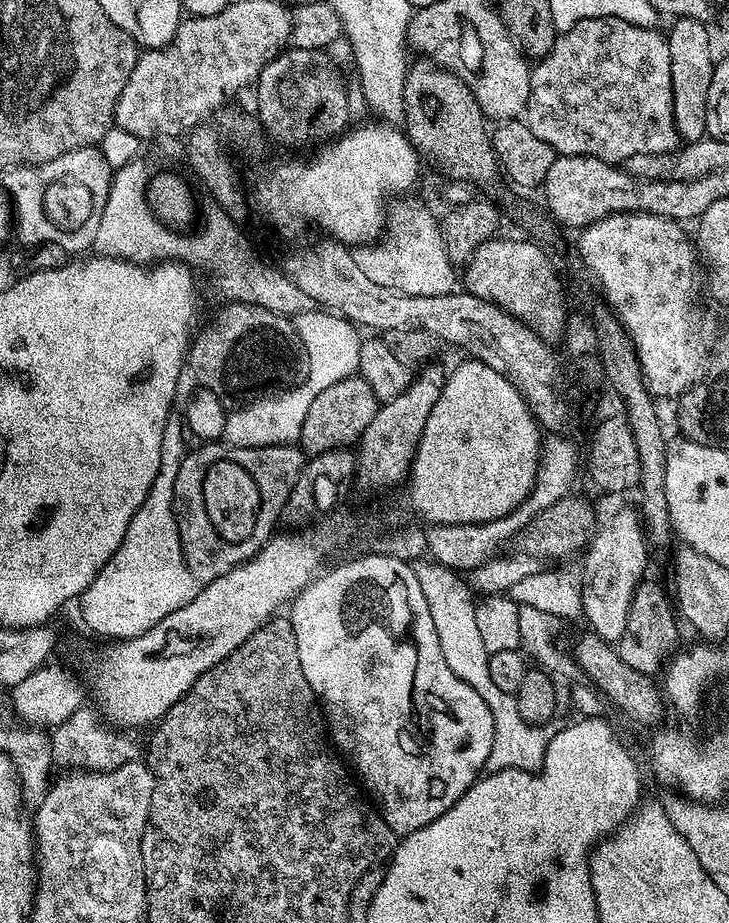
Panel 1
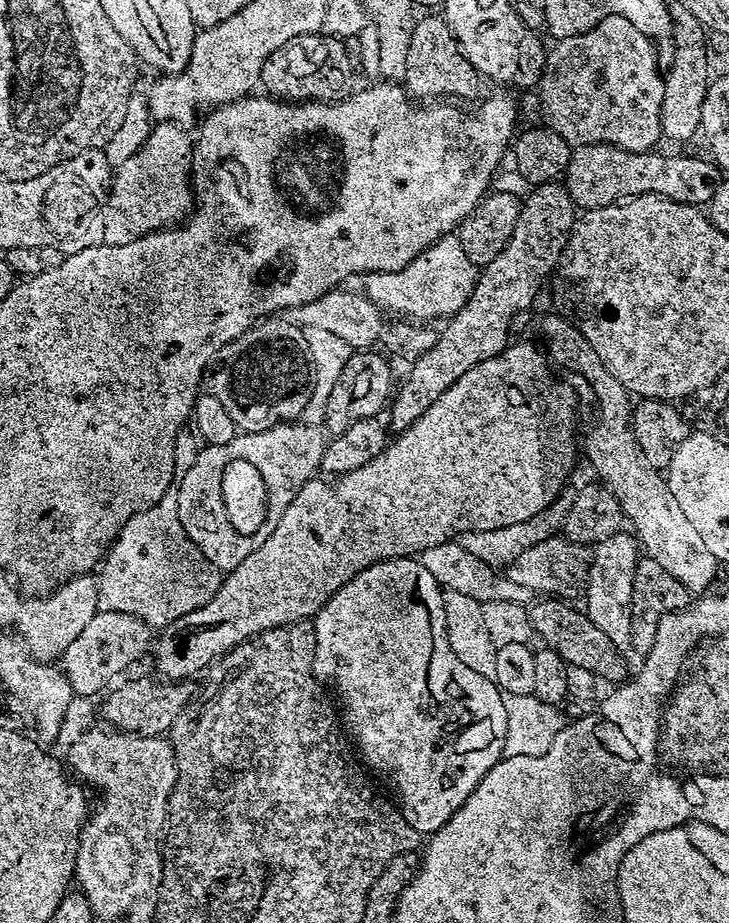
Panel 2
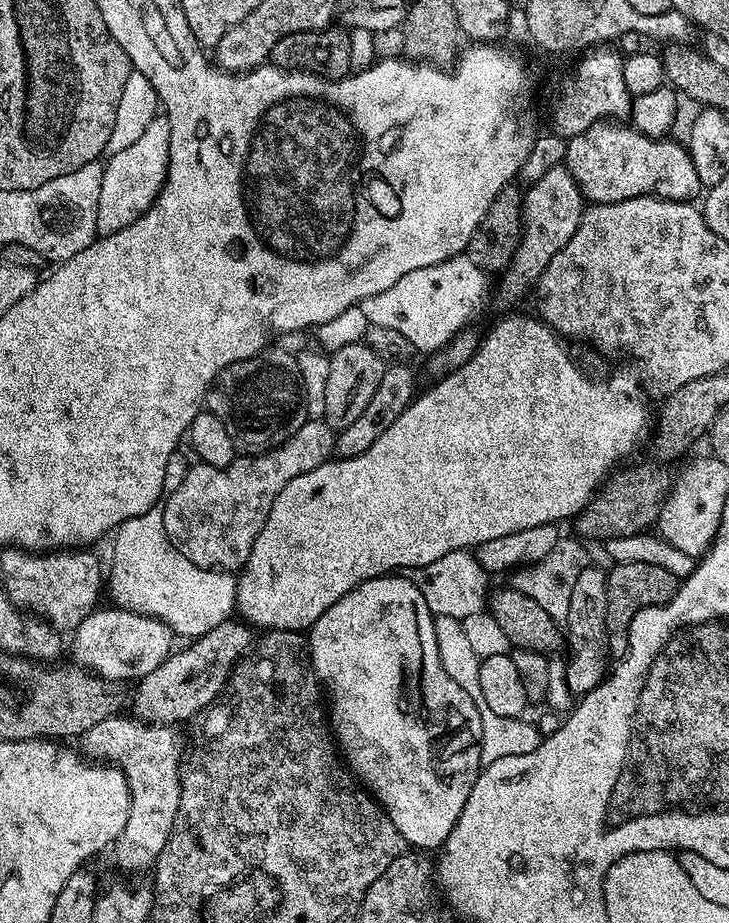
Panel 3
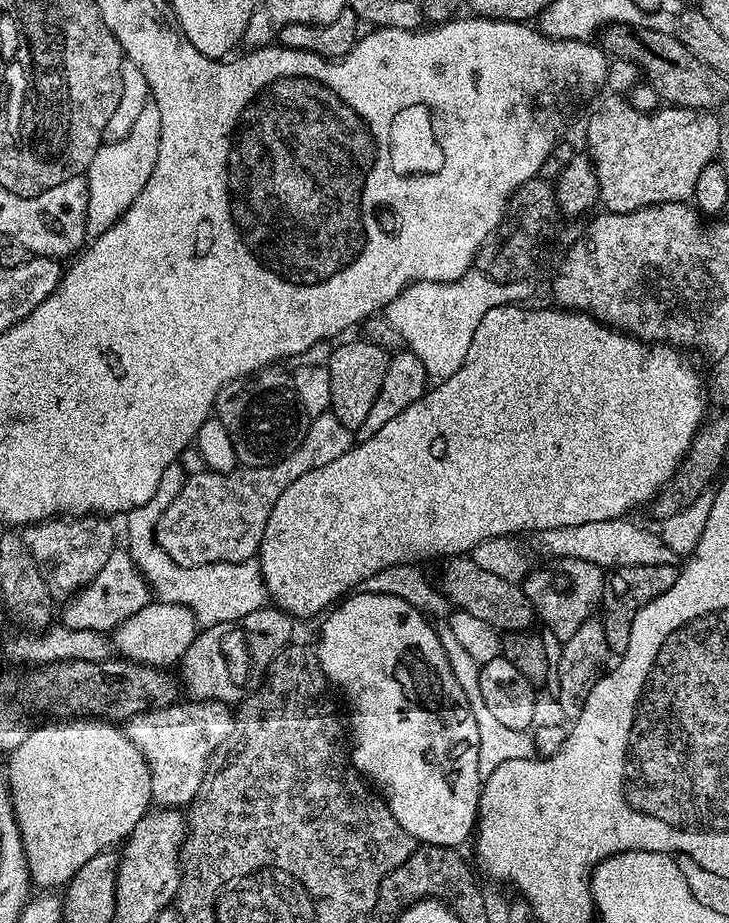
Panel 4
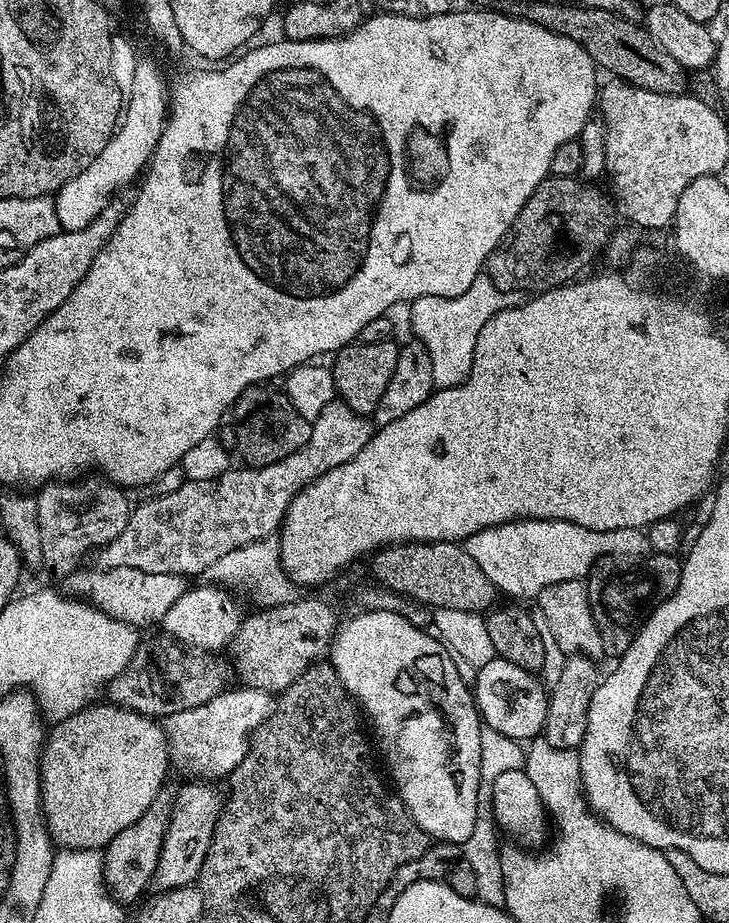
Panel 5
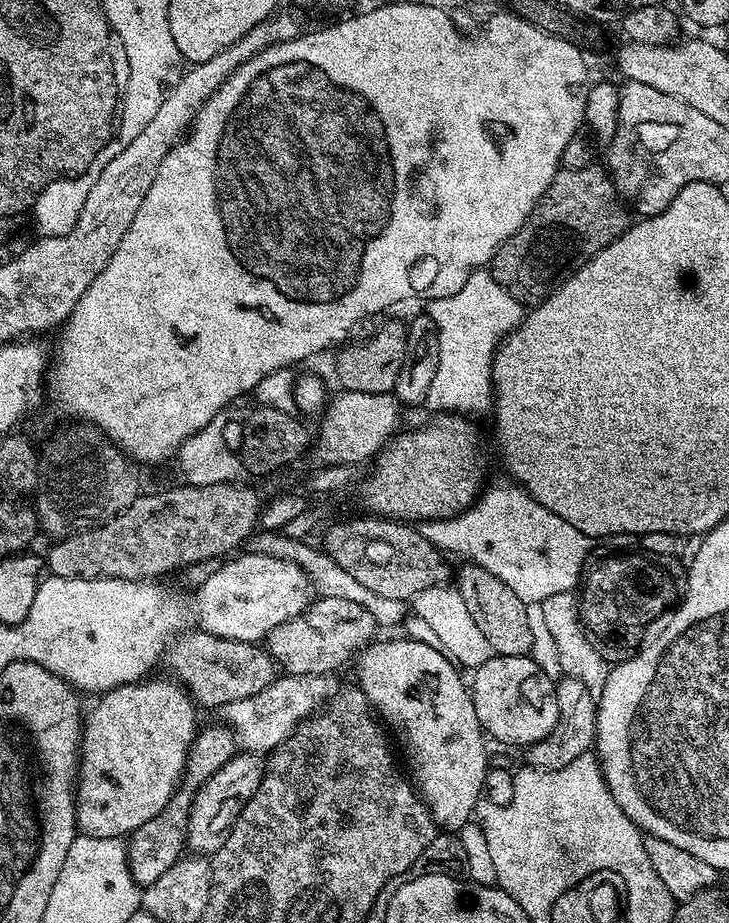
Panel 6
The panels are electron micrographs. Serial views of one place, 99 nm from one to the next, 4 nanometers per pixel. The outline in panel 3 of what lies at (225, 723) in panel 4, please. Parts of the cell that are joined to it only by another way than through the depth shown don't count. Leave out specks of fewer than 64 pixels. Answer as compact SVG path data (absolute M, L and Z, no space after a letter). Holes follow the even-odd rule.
M117 714L97 722L82 737L83 751L89 757L103 758L115 764L128 780L132 799L130 814L114 845L117 862L128 868L151 869L162 854L174 826L180 801L180 769L186 752L176 730L164 722L150 724L128 714Z

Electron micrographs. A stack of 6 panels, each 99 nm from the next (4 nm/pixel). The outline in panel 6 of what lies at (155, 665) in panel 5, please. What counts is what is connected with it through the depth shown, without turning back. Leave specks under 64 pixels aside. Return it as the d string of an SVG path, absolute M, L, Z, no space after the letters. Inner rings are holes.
M203 630L195 631L185 631L169 640L162 655L162 664L173 672L169 673L184 685L188 695L201 709L220 710L230 702L254 698L254 694L262 694L266 686L278 679L276 659L269 654L267 647L259 643L218 638Z

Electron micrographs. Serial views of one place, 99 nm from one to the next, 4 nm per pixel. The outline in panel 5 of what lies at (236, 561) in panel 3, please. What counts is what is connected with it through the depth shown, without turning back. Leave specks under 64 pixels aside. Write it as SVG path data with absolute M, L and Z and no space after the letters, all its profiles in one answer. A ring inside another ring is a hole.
M339 398L328 403L310 423L312 429L306 446L282 458L282 462L261 468L232 466L209 480L185 479L173 493L153 495L145 504L137 503L126 522L126 530L99 549L99 567L136 567L154 574L193 578L204 574L230 550L269 539L279 529L292 499L314 478L326 474L326 470L350 462L374 431L369 417L359 416Z

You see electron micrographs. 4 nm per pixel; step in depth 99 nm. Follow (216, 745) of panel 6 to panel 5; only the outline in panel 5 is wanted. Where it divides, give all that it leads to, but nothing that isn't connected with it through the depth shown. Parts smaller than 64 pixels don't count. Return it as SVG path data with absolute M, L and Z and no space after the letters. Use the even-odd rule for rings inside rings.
M165 783L164 787L158 790L154 802L150 802L146 814L142 814L142 818L138 818L134 826L126 826L122 834L114 834L107 848L103 849L104 882L114 893L116 900L127 902L126 900L132 900L135 896L143 897L149 891L148 884L150 888L155 881L158 858L162 854L162 842L168 829L177 791L175 783Z

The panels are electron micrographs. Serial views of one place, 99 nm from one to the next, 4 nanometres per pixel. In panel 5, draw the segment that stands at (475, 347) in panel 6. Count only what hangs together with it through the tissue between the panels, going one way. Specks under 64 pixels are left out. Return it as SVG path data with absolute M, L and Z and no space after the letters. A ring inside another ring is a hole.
M481 274L474 282L470 282L470 290L466 290L466 294L458 294L454 298L423 296L411 301L409 308L412 309L408 312L408 320L412 323L411 335L421 340L430 354L433 389L453 388L464 381L472 369L474 342L478 342L482 326L486 326L494 314L507 308L516 308L525 299L525 293L506 292L494 286L488 275Z

